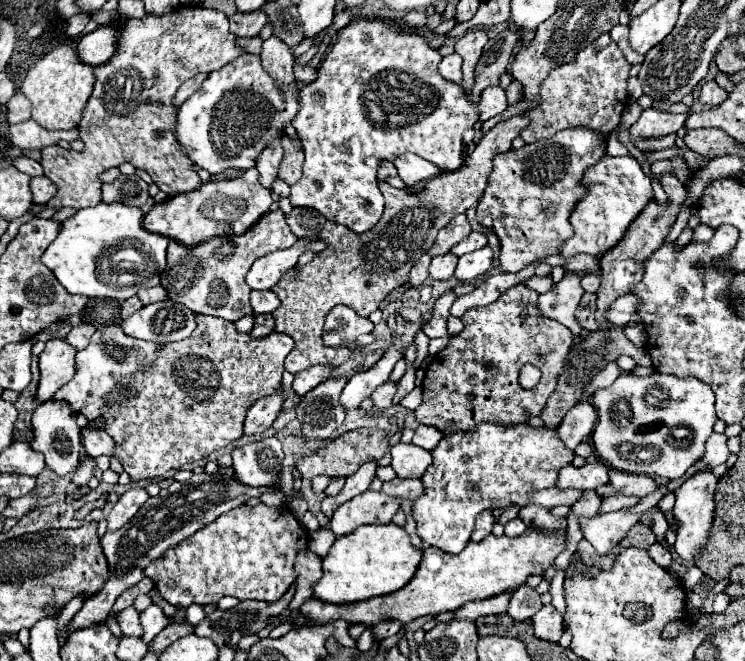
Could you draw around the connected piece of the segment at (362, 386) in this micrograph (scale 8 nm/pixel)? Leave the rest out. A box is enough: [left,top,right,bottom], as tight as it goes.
[340,346,402,412]

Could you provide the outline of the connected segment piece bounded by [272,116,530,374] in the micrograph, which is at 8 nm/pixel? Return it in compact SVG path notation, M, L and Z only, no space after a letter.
M514 116L498 122L474 148L474 152L466 154L464 164L456 172L440 172L430 178L422 192L412 194L408 190L392 188L386 182L378 182L380 192L386 200L384 214L380 222L364 232L354 234L352 230L326 222L322 232L318 234L326 246L324 252L316 254L310 264L306 264L298 276L294 274L280 280L274 288L276 296L282 300L280 308L272 312L276 320L276 332L288 334L294 340L294 350L286 358L286 370L296 374L308 370L316 364L338 368L346 360L346 350L342 348L324 348L322 344L322 328L326 314L338 306L346 304L354 308L362 316L370 316L378 310L378 304L398 286L408 282L408 274L412 266L432 248L436 234L458 214L464 214L468 208L476 206L480 200L488 174L492 170L492 158L498 152L512 150L512 140L526 128L530 120L526 116Z

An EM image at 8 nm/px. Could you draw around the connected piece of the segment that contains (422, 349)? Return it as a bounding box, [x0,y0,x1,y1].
[414,330,430,369]

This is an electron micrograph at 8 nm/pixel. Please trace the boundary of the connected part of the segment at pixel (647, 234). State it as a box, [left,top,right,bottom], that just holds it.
[596,172,688,330]

